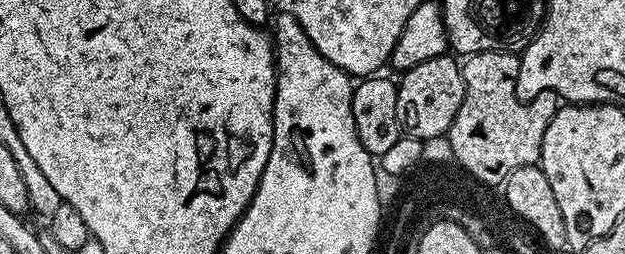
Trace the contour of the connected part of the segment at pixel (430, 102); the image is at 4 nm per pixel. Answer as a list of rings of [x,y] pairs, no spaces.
[[[448,53],[435,60],[423,60],[423,64],[404,71],[397,82],[397,115],[402,131],[408,137],[422,140],[448,135],[464,95],[465,85],[458,59]]]

